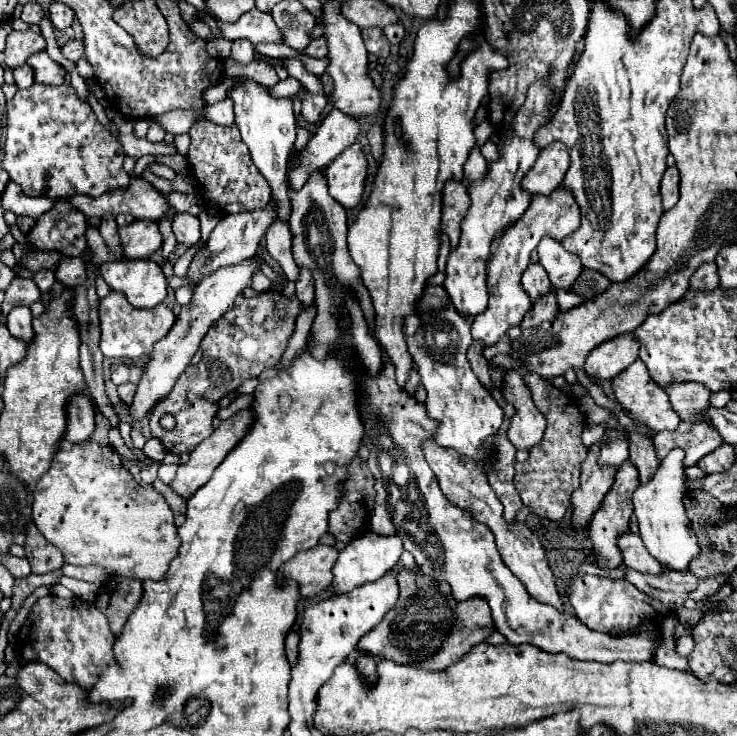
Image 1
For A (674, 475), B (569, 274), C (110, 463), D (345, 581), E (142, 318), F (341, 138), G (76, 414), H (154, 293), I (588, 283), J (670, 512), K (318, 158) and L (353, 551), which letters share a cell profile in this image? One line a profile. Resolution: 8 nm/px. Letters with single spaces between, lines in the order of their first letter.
A J
B
C
D L
E
F K
G
H
I

